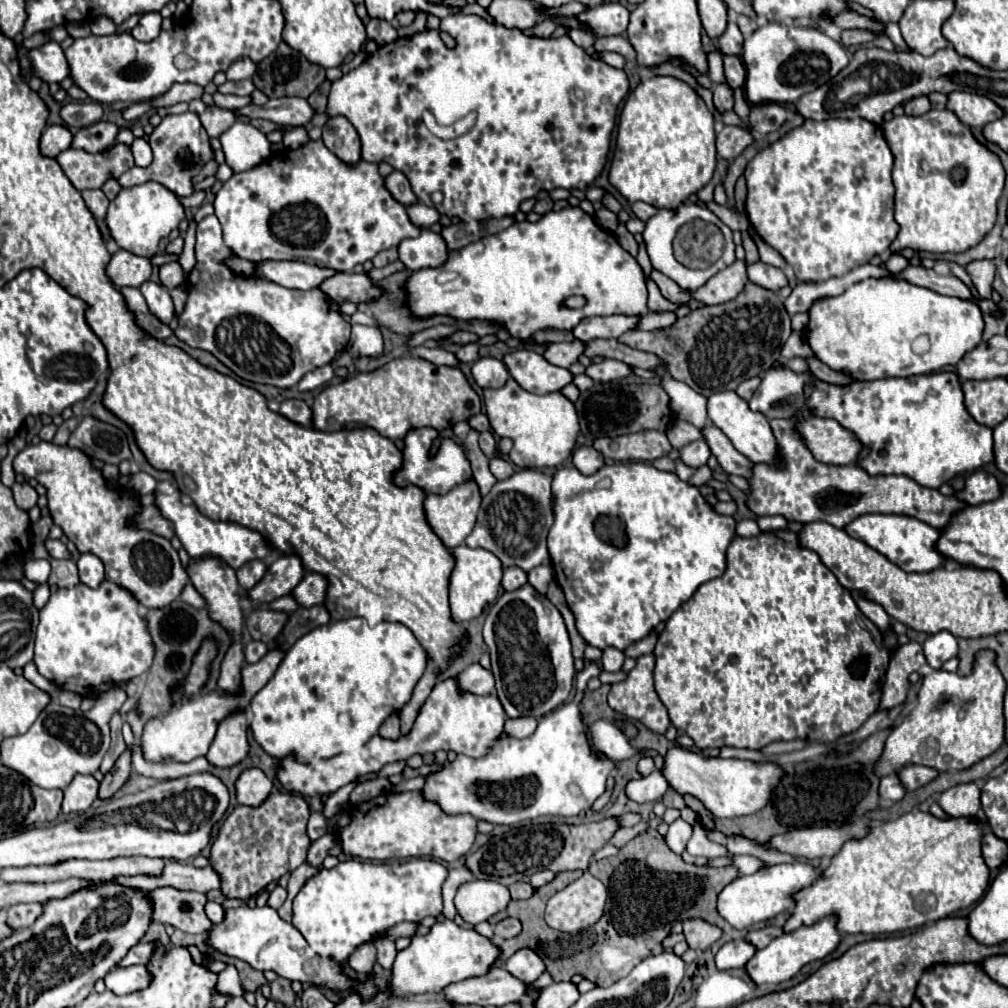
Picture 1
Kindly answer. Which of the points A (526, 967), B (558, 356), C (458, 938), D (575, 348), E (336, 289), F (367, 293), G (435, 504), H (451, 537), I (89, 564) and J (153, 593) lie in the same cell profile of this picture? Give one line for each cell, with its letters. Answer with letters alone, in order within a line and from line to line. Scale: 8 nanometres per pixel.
A
B D
C
E F
G H
I
J

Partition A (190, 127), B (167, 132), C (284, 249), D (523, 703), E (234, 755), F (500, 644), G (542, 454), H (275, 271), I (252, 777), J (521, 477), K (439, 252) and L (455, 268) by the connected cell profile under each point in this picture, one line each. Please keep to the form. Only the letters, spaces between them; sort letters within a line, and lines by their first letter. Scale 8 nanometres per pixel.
A B
C
D F
E
G
H
I
J
K
L

